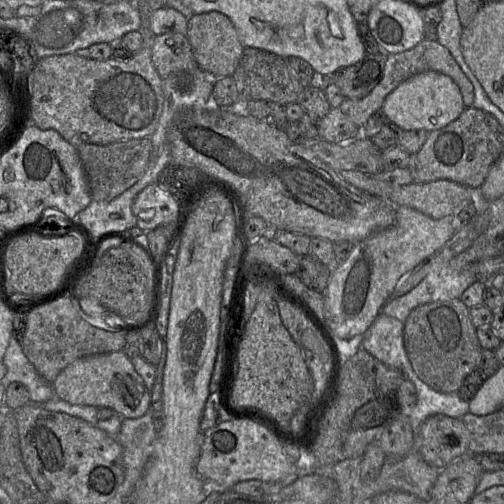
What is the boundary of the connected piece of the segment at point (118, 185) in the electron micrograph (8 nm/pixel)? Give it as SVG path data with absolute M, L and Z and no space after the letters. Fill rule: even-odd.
M150 138L119 141L109 145L86 144L77 148L88 178L92 200L111 201L137 183L146 172L151 148Z

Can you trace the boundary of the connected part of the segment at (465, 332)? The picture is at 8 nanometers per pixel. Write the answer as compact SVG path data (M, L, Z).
M459 298L431 302L413 309L403 323L411 371L437 392L457 392L465 377L478 367L483 349L469 309Z

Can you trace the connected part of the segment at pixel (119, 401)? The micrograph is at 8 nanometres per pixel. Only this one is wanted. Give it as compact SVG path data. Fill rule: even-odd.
M122 350L79 358L65 367L51 385L59 398L70 404L110 408L122 418L139 418L151 405L150 390Z

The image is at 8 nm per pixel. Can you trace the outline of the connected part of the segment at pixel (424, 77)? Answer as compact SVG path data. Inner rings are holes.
M433 70L420 72L401 82L386 96L381 107L386 121L395 124L400 130L427 132L447 126L465 109L461 91L454 80L448 75Z

